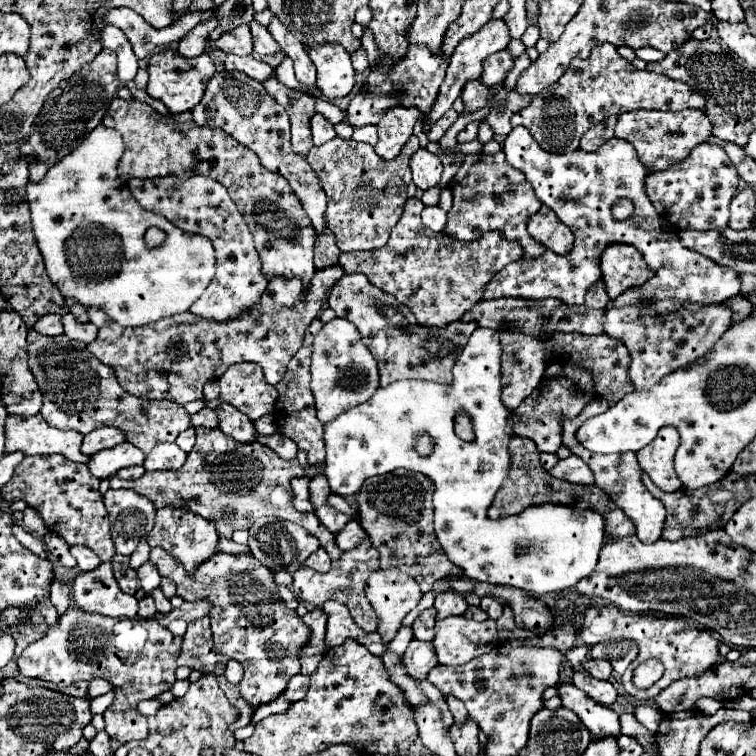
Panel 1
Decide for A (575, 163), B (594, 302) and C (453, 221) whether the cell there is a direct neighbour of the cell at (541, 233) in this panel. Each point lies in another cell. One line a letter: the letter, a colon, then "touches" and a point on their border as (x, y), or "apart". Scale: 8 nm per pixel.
A: touches (566, 226)
B: apart
C: touches (532, 236)

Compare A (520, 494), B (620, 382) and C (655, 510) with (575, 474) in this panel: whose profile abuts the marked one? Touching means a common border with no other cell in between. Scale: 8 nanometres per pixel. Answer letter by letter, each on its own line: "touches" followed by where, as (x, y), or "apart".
A: touches (568, 480)
B: apart
C: touches (586, 464)

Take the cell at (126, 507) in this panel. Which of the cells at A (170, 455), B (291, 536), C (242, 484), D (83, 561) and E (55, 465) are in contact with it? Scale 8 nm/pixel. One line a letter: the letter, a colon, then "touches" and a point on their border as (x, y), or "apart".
A: apart
B: apart
C: touches (141, 495)
D: apart
E: touches (109, 525)

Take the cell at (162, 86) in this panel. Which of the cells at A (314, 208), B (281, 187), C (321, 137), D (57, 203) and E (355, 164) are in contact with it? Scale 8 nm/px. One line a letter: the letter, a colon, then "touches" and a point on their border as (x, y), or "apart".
A: touches (199, 100)
B: touches (182, 112)
C: apart
D: apart
E: apart

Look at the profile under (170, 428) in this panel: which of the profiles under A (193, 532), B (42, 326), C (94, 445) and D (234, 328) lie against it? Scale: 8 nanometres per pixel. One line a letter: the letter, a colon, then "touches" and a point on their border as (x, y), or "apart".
A: apart
B: touches (46, 334)
C: touches (109, 426)
D: touches (122, 386)

